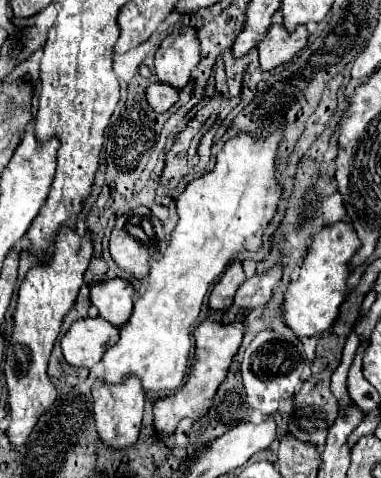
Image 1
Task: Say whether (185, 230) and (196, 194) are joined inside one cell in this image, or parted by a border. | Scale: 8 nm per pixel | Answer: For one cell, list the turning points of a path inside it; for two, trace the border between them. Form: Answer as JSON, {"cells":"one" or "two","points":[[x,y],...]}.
{"cells":"one","points":[[192,212]]}

